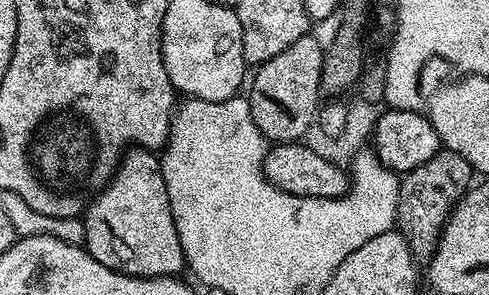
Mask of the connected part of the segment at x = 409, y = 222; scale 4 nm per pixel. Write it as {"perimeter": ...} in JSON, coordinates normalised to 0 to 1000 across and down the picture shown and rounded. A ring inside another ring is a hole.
{"perimeter":[[[900,502],[898,519],[877,539],[877,553],[861,553],[861,566],[822,590],[808,742],[814,786],[824,793],[851,888],[871,892],[888,864],[890,841],[898,834],[898,800],[906,790],[906,766],[914,759],[924,708],[949,654],[965,637],[963,600],[963,556],[943,539],[943,525],[910,502]]]}

